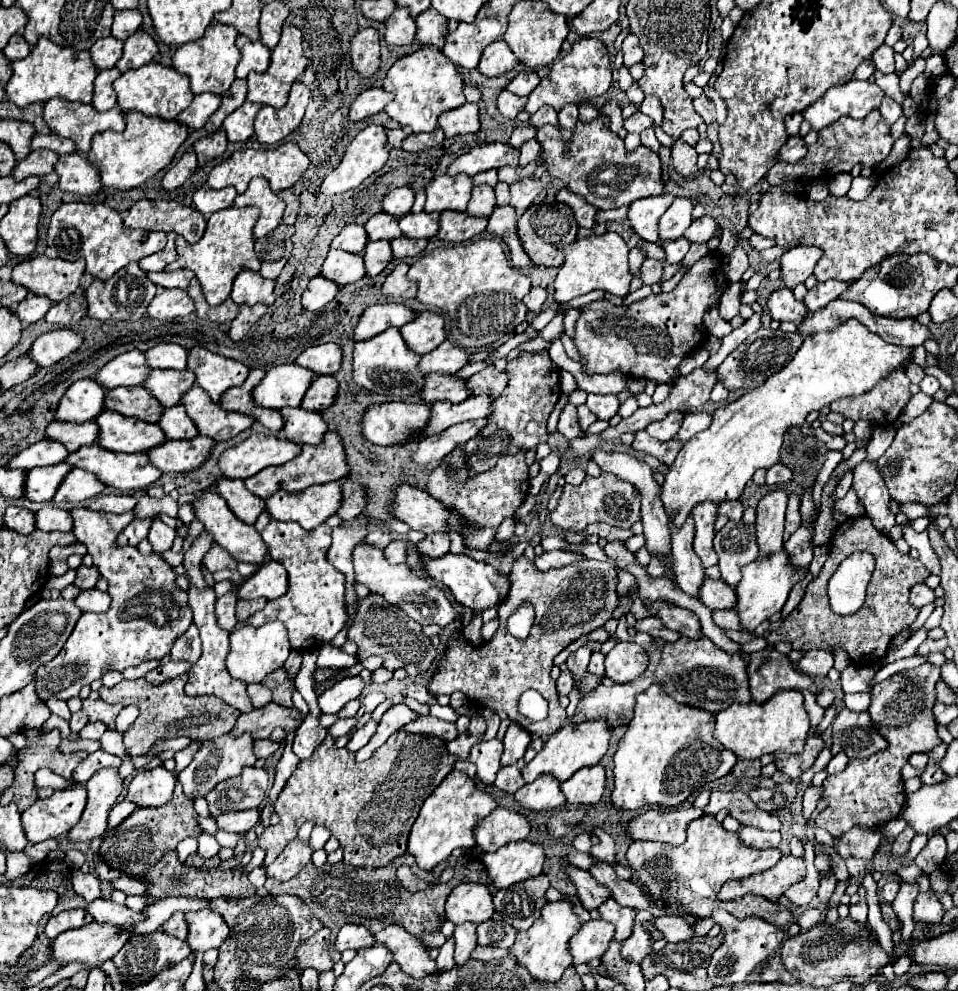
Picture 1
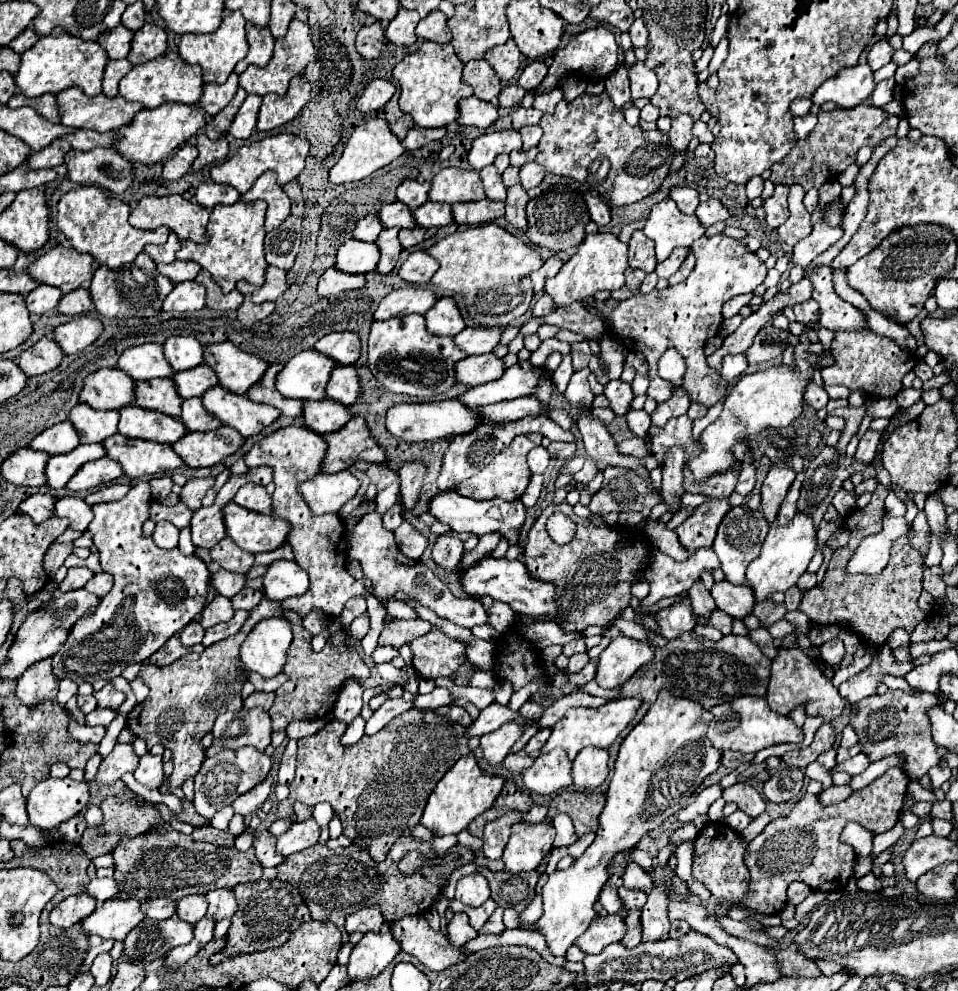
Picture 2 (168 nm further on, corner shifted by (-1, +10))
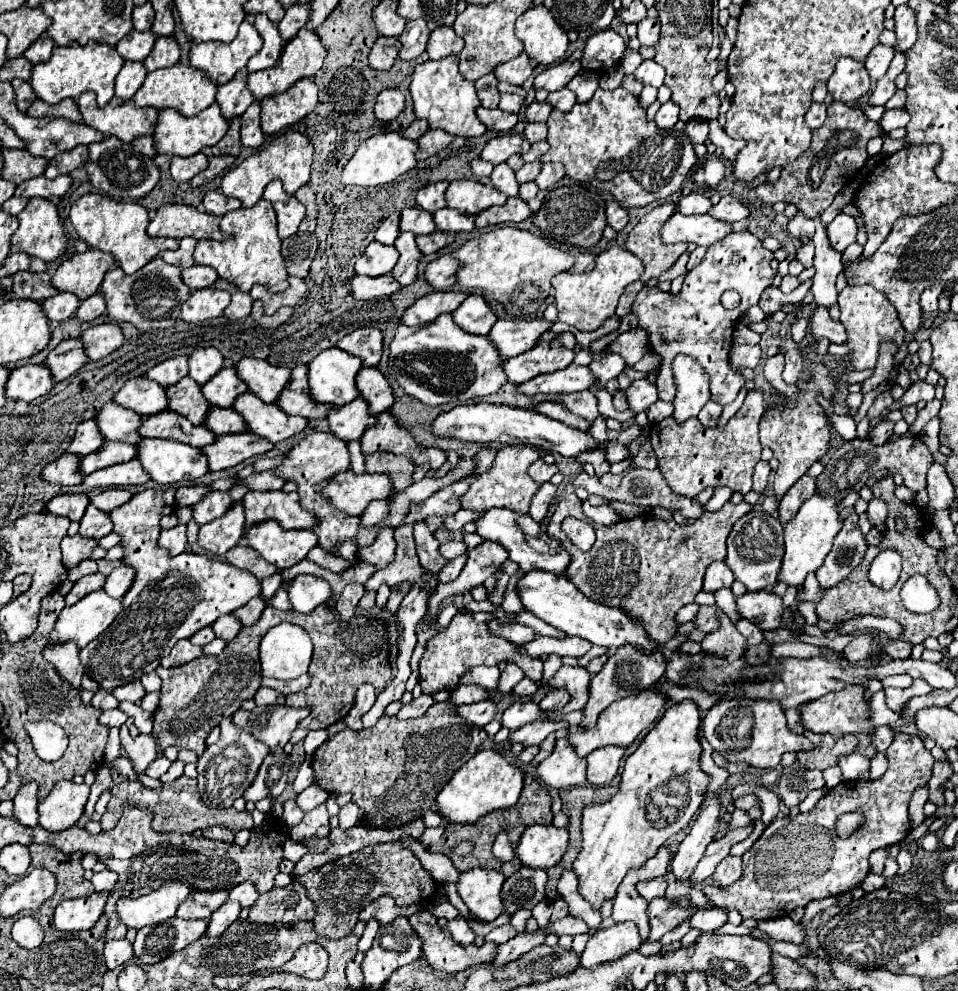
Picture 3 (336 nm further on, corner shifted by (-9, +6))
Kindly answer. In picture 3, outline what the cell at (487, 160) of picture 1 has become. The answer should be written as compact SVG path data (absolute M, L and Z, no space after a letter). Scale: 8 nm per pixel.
M506 133L506 135L498 135L494 139L490 139L482 151L482 159L484 161L490 161L494 165L500 165L504 163L510 155L518 153L526 153L530 149L530 143L524 135L518 135L518 133Z

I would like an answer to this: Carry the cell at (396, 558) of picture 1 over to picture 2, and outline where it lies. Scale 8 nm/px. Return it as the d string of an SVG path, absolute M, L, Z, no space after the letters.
M402 523L396 531L394 531L394 539L396 539L396 545L398 549L412 557L412 559L420 559L420 555L424 553L424 549L428 547L428 541L422 533L418 533L410 523Z

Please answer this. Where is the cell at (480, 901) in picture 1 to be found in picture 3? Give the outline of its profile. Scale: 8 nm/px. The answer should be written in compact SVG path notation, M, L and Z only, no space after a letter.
M470 869L460 873L456 891L478 921L490 923L504 913L504 903L500 899L504 881L506 877L496 869Z

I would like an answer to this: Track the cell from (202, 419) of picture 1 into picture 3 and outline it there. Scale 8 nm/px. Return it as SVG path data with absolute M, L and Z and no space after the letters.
M252 393L240 395L234 409L244 417L250 433L256 433L272 443L286 441L308 427L308 419L286 415L278 405L268 405Z

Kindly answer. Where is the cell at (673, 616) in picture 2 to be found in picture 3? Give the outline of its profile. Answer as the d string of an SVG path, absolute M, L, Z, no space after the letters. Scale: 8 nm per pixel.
M706 605L700 607L700 613L698 613L694 625L696 625L700 631L706 631L706 633L716 631L716 629L720 627L720 621L716 621L716 613L720 613L720 609L718 609L716 605L712 605L712 607L706 607Z

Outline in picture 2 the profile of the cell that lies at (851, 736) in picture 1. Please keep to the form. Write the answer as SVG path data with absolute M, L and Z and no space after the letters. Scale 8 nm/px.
M886 691L884 695L872 695L862 699L860 703L854 703L848 717L850 725L860 737L862 751L870 753L870 761L878 761L892 753L906 753L906 757L910 759L908 775L912 779L918 779L940 761L936 753L936 743L932 741L932 733L928 733L928 709L936 703L936 693L908 695L902 691Z

